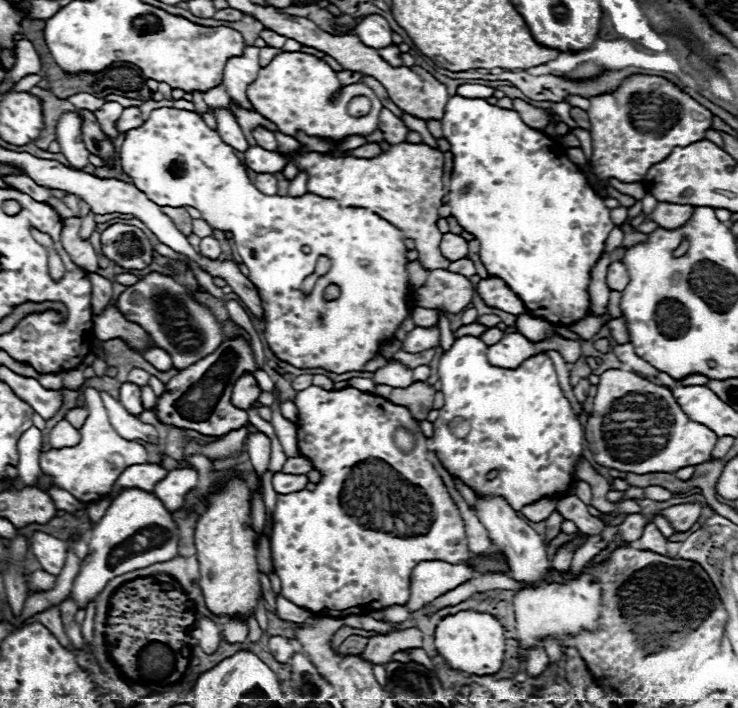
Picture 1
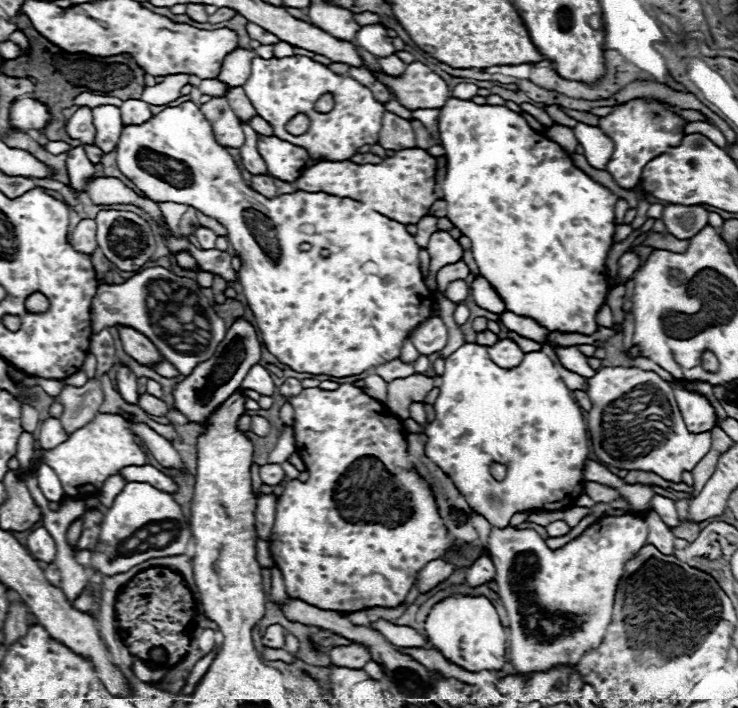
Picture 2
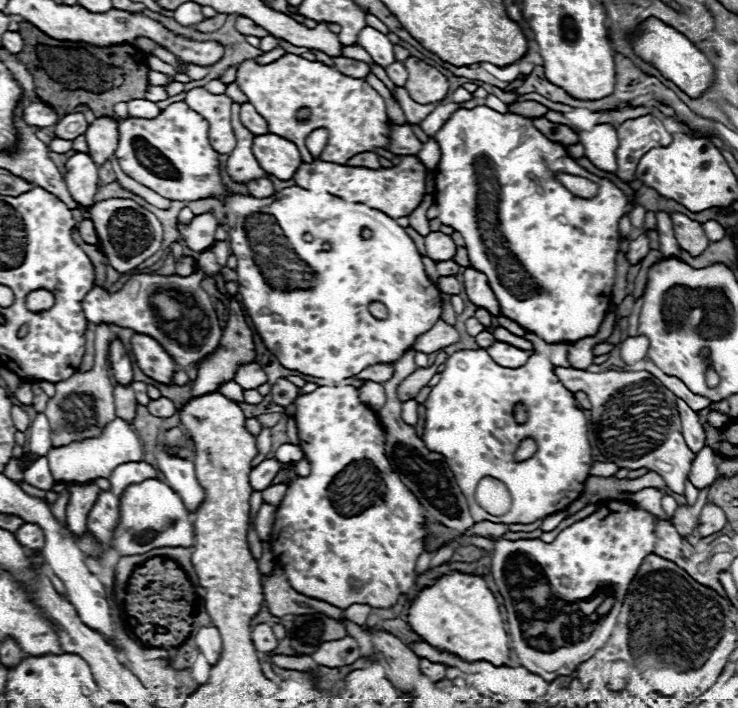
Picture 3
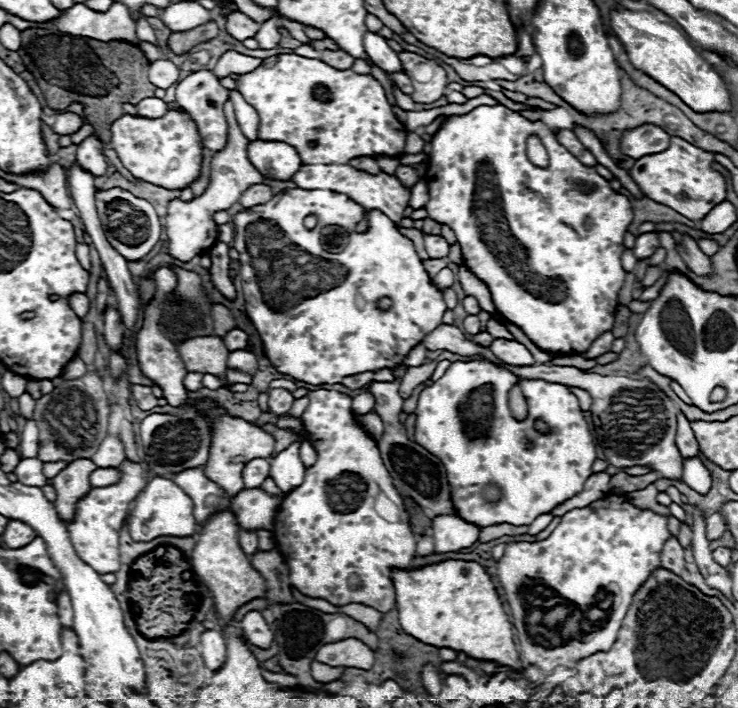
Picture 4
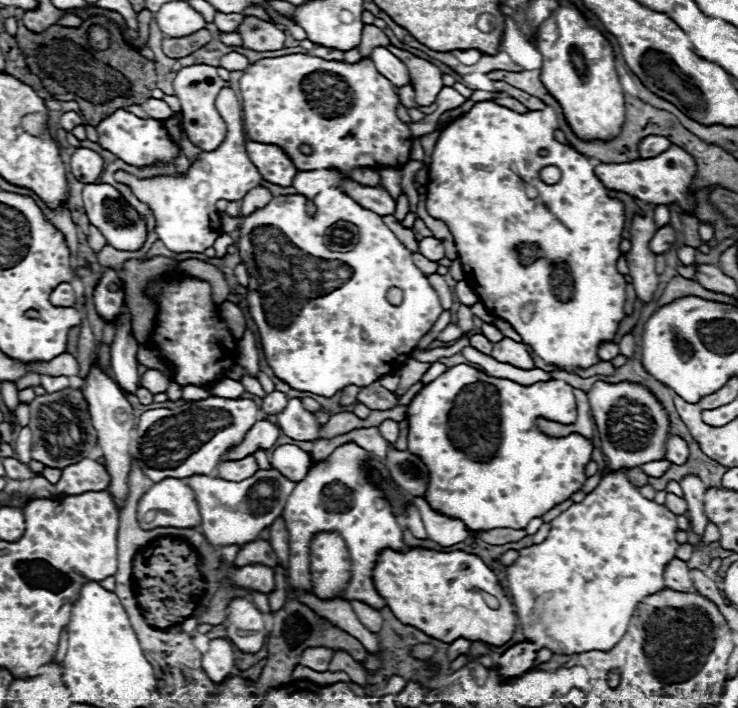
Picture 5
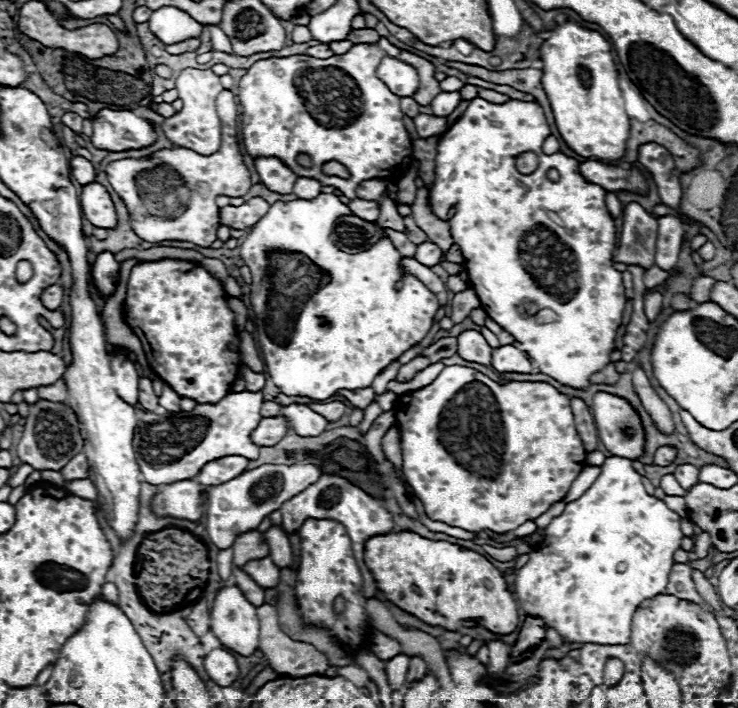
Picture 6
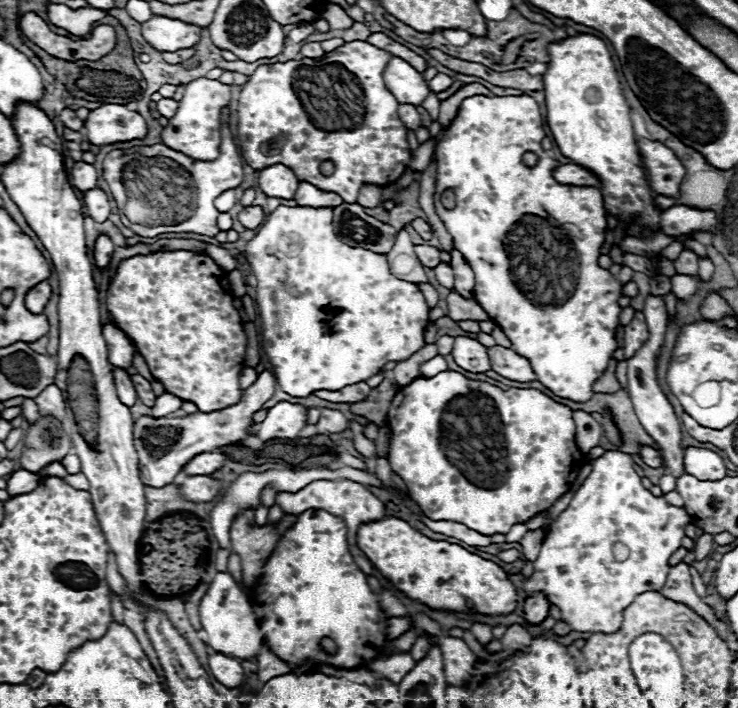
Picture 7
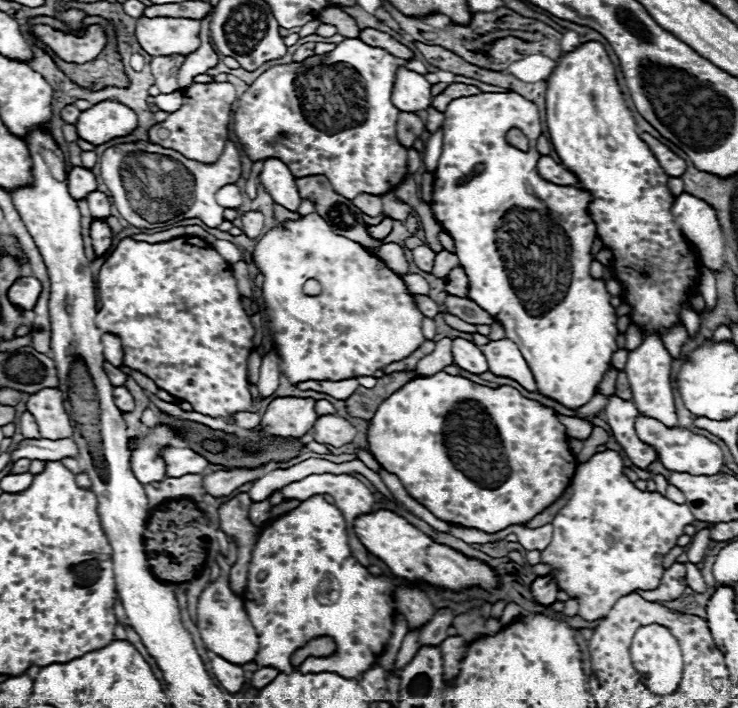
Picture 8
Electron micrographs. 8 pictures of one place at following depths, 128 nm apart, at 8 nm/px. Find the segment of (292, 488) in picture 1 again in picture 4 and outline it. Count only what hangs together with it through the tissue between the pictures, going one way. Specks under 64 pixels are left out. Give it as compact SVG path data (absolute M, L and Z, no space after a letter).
M256 458L256 460L250 460L246 464L246 468L242 470L242 478L244 478L244 486L246 488L258 488L264 484L264 480L268 478L270 474L270 464L268 460L262 460L262 458Z

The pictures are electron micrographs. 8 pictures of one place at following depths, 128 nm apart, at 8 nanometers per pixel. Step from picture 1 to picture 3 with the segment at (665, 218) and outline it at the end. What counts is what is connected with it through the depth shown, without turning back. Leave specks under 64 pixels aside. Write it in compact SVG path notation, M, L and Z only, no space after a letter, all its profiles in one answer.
M670 214L672 224L674 224L674 236L678 240L678 244L690 252L692 256L698 256L706 246L708 246L708 238L702 230L702 224L696 220L690 220L686 214Z

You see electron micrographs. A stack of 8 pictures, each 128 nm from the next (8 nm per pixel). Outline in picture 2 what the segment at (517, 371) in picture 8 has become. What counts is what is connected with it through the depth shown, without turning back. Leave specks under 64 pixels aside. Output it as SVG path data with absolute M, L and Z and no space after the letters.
M510 338L498 340L494 346L488 348L488 354L490 354L492 362L502 368L514 368L524 358L524 352L520 350L520 346Z

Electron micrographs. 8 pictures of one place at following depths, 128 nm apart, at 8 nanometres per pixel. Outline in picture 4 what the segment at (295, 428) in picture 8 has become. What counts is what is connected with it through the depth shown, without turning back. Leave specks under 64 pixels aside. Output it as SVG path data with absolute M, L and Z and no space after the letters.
M208 398L206 400L192 400L188 404L188 408L194 408L202 416L206 416L210 420L210 424L212 424L210 454L208 454L208 462L202 466L206 478L210 478L220 488L224 488L226 494L236 496L244 488L242 470L244 470L246 462L250 462L254 458L270 458L272 450L274 450L274 438L270 434L266 434L262 428L256 428L250 422L246 422L246 420L242 420L238 416L228 414L224 408L216 406Z

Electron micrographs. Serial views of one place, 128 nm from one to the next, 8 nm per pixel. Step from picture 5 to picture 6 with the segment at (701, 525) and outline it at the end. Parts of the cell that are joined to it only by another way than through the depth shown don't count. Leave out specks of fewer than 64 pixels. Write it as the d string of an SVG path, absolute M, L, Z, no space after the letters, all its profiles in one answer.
M690 464L678 466L676 472L674 472L674 476L676 476L678 484L680 484L686 492L688 492L694 484L698 484L698 468L696 468L696 466L690 466Z

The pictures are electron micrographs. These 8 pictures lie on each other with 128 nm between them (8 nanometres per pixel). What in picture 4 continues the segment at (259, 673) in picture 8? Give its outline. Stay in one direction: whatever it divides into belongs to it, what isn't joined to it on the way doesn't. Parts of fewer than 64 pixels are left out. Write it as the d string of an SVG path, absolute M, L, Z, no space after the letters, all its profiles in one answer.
M346 638L342 642L322 646L322 650L318 650L318 654L316 654L316 660L322 664L328 664L328 666L368 670L374 664L374 652L362 640Z

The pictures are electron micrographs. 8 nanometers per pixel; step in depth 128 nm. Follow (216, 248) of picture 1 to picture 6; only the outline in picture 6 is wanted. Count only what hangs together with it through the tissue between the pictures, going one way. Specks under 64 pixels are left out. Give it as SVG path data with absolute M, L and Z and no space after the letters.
M222 90L216 98L216 112L222 124L222 146L218 152L210 156L202 156L190 148L172 148L172 150L160 150L154 152L148 160L116 160L108 164L106 176L114 188L114 192L120 194L120 198L126 202L126 208L132 218L134 232L146 240L146 242L162 242L162 240L182 240L182 242L194 242L196 246L208 248L216 240L220 212L214 204L216 196L244 196L250 188L250 172L244 166L244 156L240 152L238 144L238 106L236 96L230 90Z

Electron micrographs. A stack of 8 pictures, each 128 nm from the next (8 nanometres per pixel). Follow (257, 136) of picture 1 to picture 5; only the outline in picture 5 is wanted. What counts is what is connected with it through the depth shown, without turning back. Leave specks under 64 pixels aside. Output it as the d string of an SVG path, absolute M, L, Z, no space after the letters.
M248 140L246 154L254 162L262 178L276 186L290 186L294 180L294 174L298 172L290 156L274 144L258 144Z

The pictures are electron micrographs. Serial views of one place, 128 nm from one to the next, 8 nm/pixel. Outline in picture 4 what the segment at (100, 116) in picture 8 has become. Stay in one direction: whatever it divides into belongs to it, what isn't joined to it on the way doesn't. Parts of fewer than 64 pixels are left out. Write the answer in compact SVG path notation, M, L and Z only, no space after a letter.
M168 110L162 118L124 114L110 126L110 132L110 148L116 150L120 162L134 178L166 190L184 190L200 178L204 144L198 134L198 126L188 112Z

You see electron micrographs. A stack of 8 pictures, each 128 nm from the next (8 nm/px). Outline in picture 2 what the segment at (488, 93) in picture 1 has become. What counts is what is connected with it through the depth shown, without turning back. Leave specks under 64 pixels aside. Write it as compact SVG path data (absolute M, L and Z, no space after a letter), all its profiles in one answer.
M462 82L462 84L458 84L452 90L452 96L454 98L472 98L476 94L478 94L478 86L476 84L468 84L468 82Z

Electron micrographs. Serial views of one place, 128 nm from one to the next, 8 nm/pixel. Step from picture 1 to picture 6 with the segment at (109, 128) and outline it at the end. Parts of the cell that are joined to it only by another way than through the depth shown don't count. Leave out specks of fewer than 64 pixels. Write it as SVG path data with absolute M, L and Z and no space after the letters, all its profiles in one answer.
M74 156L70 160L70 172L72 172L74 180L78 184L82 184L82 186L96 182L96 168L94 168L94 164L90 160L82 158L82 156Z

